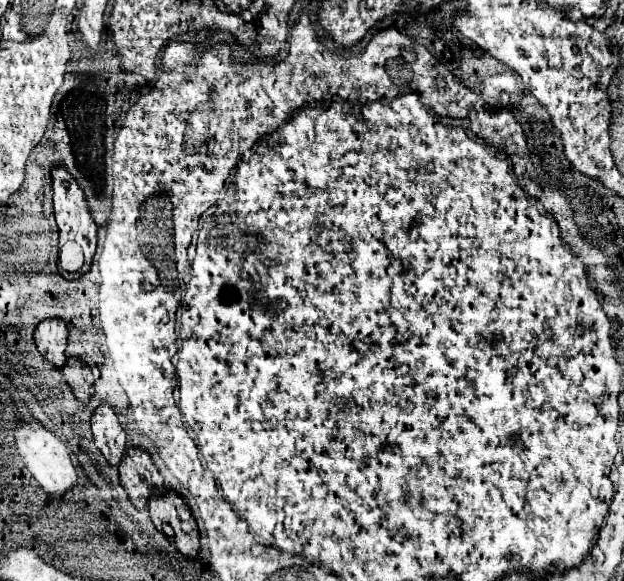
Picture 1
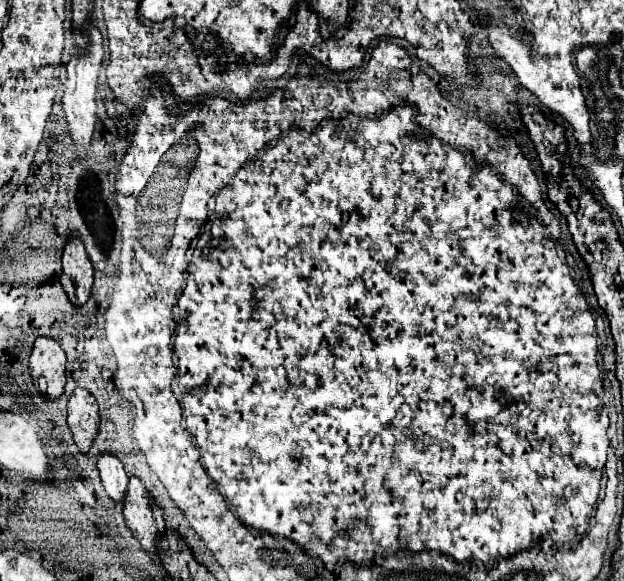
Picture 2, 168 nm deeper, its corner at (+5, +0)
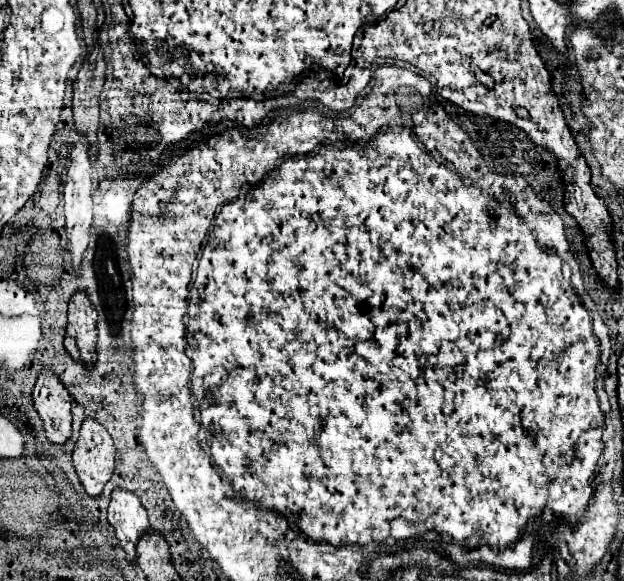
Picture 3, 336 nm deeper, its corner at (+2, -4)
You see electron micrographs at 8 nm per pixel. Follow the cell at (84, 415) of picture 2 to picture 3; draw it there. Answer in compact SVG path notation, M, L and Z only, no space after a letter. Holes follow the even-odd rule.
M86 420L80 430L80 438L72 452L76 474L90 498L100 498L104 484L114 474L116 448L104 426L96 420Z

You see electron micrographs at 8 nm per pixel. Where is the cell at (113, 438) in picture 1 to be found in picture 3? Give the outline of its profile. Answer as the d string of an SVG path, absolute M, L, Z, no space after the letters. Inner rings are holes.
M116 488L108 508L108 522L114 528L116 540L126 552L126 560L136 564L136 544L150 530L148 514L140 500L122 488Z

